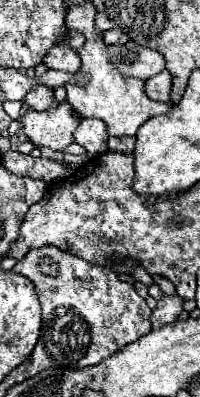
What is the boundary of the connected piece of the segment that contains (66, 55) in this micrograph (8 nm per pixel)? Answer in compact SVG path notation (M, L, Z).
M58 43L48 51L48 55L42 61L48 69L58 69L64 73L76 73L80 69L80 57L76 55L74 49L66 47L64 43Z

